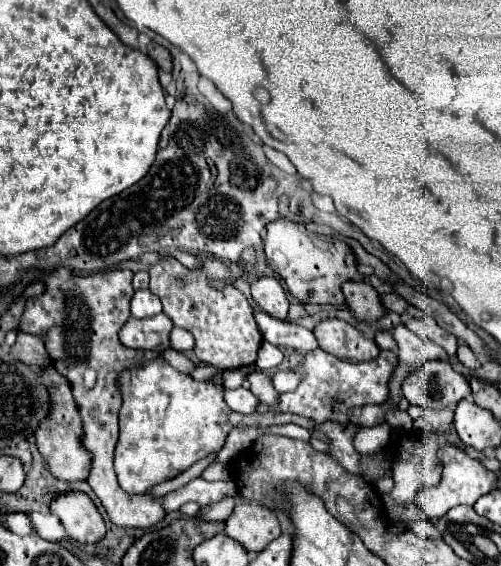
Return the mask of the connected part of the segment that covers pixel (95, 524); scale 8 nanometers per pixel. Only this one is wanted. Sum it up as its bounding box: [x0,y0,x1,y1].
[49,493,105,543]

